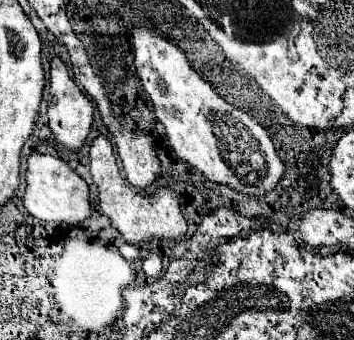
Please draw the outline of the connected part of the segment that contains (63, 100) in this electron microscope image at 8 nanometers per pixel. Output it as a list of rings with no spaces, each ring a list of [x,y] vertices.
[[[61,57],[51,59],[51,83],[49,83],[49,127],[59,143],[63,143],[69,149],[79,149],[89,135],[89,127],[93,123],[93,103],[81,93],[81,89],[75,85],[75,81],[69,77],[69,71],[65,67],[65,61]]]

